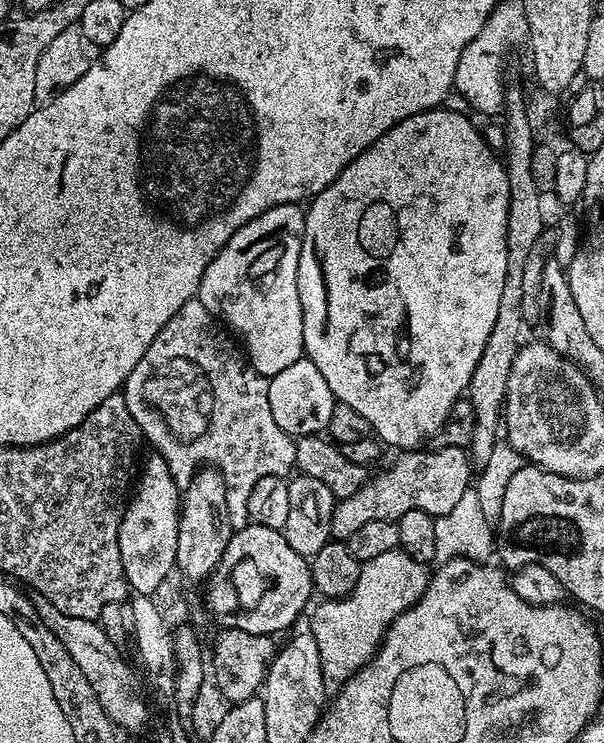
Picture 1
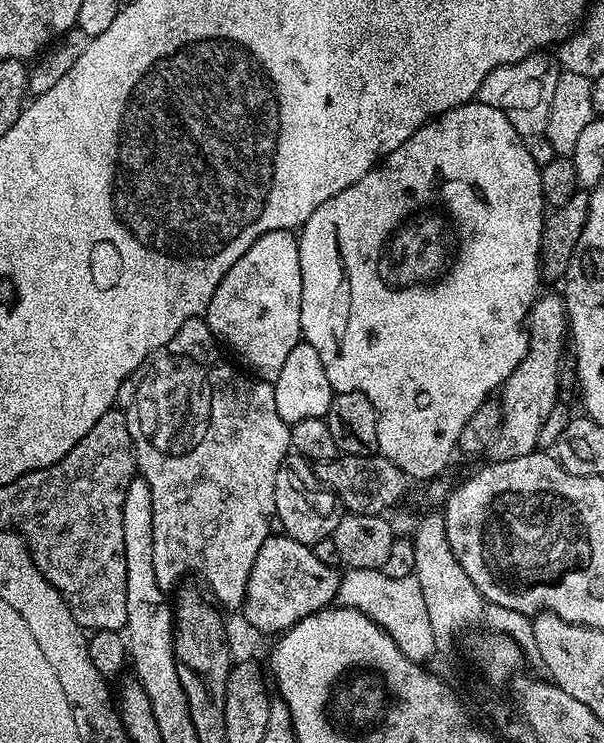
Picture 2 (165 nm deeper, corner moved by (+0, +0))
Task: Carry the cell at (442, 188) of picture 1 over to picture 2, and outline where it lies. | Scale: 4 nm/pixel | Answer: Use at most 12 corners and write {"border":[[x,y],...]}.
{"border":[[469,102],[299,229],[300,335],[431,482],[527,352],[546,203]]}

